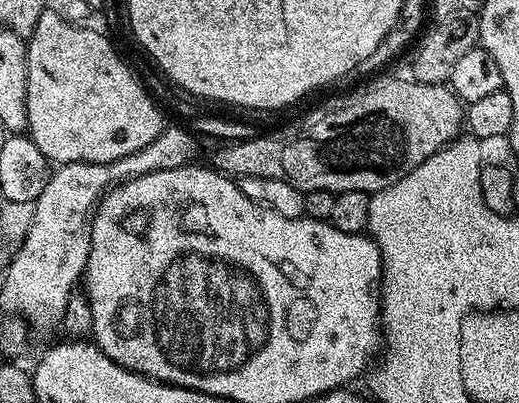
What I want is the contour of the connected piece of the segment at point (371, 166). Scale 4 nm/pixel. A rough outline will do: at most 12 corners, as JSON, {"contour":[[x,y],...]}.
{"contour":[[377,77],[279,133],[223,144],[231,179],[392,187],[463,132],[446,83]]}

